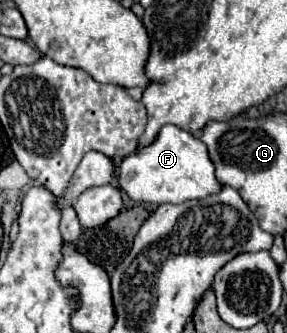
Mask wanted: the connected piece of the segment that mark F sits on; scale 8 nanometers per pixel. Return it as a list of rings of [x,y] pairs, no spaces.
[[[173,124],[163,126],[149,146],[137,146],[137,150],[121,162],[117,178],[119,188],[133,202],[145,204],[179,204],[193,198],[205,198],[221,188],[215,178],[215,168],[205,152],[205,144]]]

